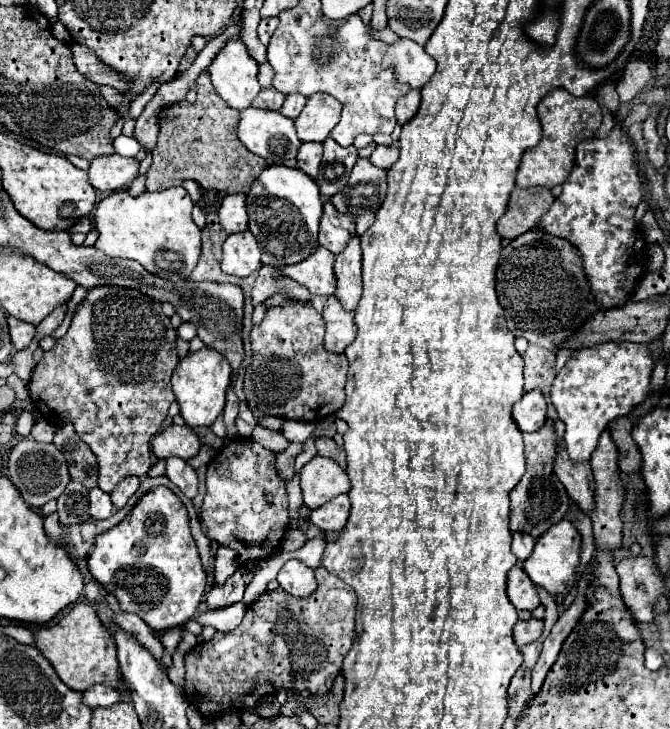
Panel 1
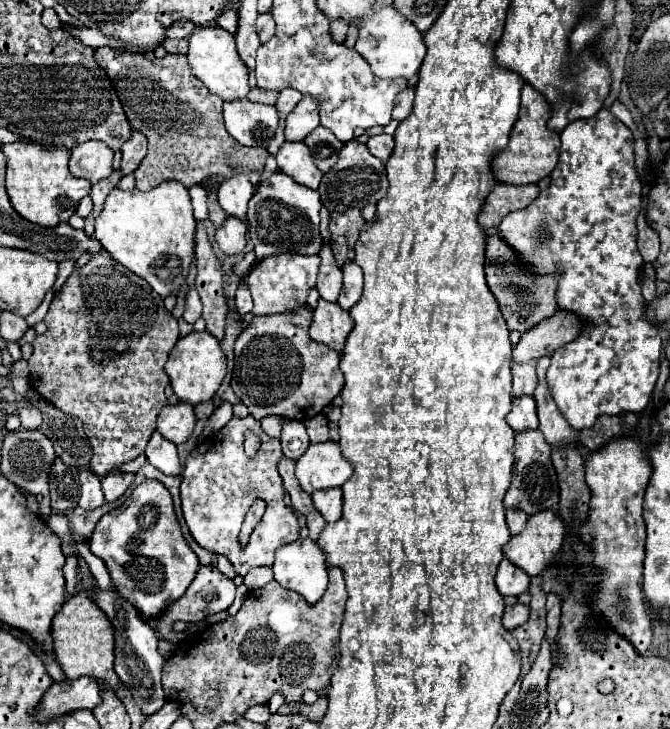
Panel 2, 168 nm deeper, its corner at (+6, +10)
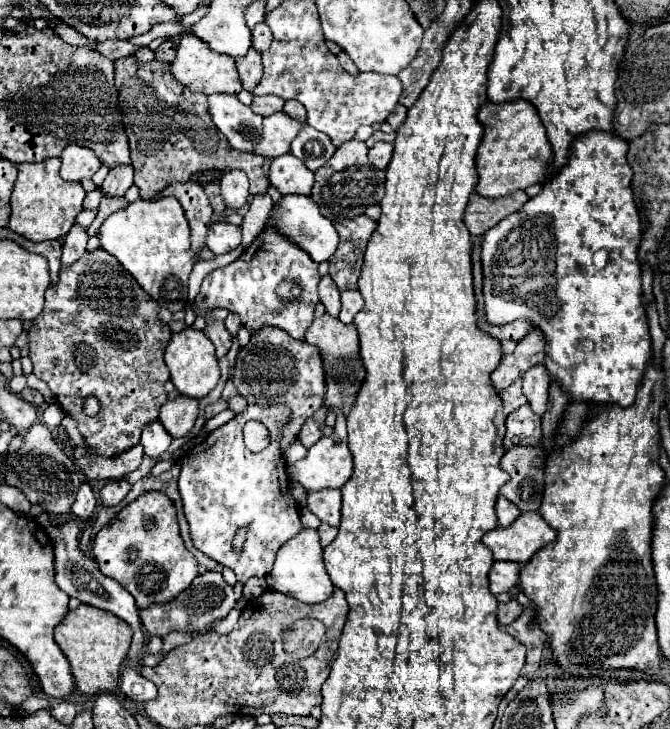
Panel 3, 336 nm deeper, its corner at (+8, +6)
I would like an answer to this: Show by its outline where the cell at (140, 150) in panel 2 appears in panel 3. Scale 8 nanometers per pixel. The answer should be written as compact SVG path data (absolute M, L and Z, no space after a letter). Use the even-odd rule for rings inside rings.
M126 163L126 165L118 165L118 167L110 169L102 189L110 197L122 197L132 183L134 183L134 167L132 167L132 163Z

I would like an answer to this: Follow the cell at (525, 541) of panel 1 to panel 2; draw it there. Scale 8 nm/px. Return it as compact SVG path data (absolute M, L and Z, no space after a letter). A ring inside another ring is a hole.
M506 509L506 523L508 523L508 529L512 535L520 533L526 527L526 519L528 519L528 515L522 513L522 509Z

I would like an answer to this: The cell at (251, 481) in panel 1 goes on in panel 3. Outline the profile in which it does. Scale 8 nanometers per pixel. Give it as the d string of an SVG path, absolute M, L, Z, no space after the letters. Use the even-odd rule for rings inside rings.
M248 405L248 409L244 413L236 415L226 425L208 433L180 459L182 473L178 479L178 489L180 489L182 503L184 503L184 515L186 515L186 521L190 525L190 537L194 541L194 547L198 551L202 551L204 555L208 555L210 559L218 561L220 565L230 567L236 573L240 583L246 583L250 577L266 577L272 571L276 551L288 539L292 539L294 535L298 535L302 531L298 505L290 495L290 481L288 481L288 473L286 473L286 463L284 463L282 451L280 451L280 429L278 429L278 425L282 419L288 421L288 411L284 407L264 409L258 405ZM250 419L264 423L266 429L270 431L270 445L260 453L250 453L242 441L242 427ZM244 525L248 527L248 537L246 537L242 555L236 557L232 553L232 537Z

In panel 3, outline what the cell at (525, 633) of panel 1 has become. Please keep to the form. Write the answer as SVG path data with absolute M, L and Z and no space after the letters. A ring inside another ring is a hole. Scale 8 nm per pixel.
M510 599L508 603L500 603L498 605L498 621L502 627L512 625L522 613L522 605L516 599Z

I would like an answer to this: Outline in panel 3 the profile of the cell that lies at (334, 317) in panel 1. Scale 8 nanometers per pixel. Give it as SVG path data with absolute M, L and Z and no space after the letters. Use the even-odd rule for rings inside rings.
M324 313L322 317L316 317L312 325L308 327L308 333L304 337L306 343L316 345L322 353L324 367L326 367L326 381L328 381L328 395L326 395L326 407L338 407L348 415L348 409L352 407L356 389L360 387L360 381L364 381L364 367L360 365L360 349L358 349L358 333L354 325L346 325L340 319Z

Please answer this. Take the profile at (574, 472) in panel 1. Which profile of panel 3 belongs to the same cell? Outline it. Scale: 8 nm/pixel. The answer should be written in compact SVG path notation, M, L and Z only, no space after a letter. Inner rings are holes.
M536 365L522 375L522 391L536 415L544 415L548 411L548 389L550 389L550 375L544 365Z

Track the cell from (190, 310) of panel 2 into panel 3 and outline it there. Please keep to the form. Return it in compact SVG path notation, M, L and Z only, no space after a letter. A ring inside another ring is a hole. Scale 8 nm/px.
M262 231L238 261L206 275L194 305L200 315L216 307L238 313L242 325L250 333L266 325L274 325L288 331L294 339L302 339L314 319L314 305L318 303L318 281L318 263L314 263L308 253L296 249L296 245L292 245L290 241L284 241L284 237L280 237L280 233L276 231ZM284 281L300 287L300 301L284 301L276 293L276 289Z

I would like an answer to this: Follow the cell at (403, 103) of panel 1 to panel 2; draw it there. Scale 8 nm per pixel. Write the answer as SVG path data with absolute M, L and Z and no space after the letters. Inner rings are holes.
M404 89L402 93L398 93L396 101L394 101L394 111L392 111L392 119L402 121L412 113L412 101L414 101L414 89Z

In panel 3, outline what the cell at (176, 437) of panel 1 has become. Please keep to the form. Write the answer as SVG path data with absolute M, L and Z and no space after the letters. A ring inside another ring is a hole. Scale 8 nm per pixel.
M176 397L160 407L160 423L172 437L184 437L192 431L198 417L198 401L192 397Z

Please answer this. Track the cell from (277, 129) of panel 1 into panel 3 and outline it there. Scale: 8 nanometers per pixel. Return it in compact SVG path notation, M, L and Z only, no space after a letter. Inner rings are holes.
M210 95L208 105L210 105L210 113L212 113L216 127L224 133L230 147L244 151L244 153L254 153L254 149L262 137L262 119L264 117L256 115L248 105L240 103L238 97L234 97L234 95Z

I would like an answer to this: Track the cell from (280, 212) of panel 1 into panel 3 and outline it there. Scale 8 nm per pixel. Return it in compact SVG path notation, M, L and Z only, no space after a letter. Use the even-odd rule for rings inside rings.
M282 195L282 199L278 203L274 203L274 207L272 207L266 227L276 229L288 241L292 241L294 245L304 249L316 263L328 261L338 247L338 233L336 233L332 221L322 217L318 205L306 195Z

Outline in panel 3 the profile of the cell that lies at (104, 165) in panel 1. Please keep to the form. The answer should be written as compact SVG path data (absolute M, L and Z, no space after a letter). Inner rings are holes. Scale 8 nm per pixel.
M68 145L64 149L64 153L60 155L60 159L62 159L60 177L64 181L90 179L102 167L96 153L88 147L80 147L80 145Z

